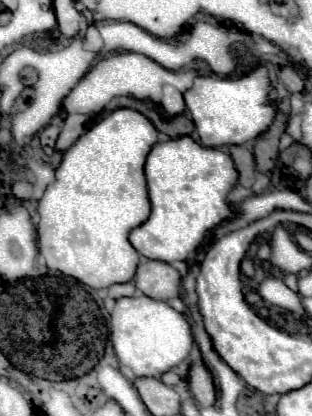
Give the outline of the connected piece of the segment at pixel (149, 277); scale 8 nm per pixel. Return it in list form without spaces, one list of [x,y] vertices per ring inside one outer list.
[[[146,260],[138,266],[134,284],[144,296],[168,302],[180,292],[180,274],[166,262]]]

